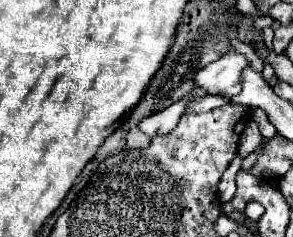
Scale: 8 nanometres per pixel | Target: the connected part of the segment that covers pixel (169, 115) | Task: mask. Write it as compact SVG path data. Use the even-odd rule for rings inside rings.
M195 86L185 98L181 98L179 102L175 102L175 104L171 104L171 106L167 106L165 110L161 110L161 112L157 112L157 114L151 114L151 116L147 116L147 118L143 118L141 122L139 122L139 130L141 132L145 132L147 136L159 136L159 134L167 134L167 132L171 132L173 130L173 126L179 122L179 118L183 116L183 112L189 108L189 104L193 102L193 100L201 100L201 98L205 98L207 96L207 92L201 88L201 86Z

